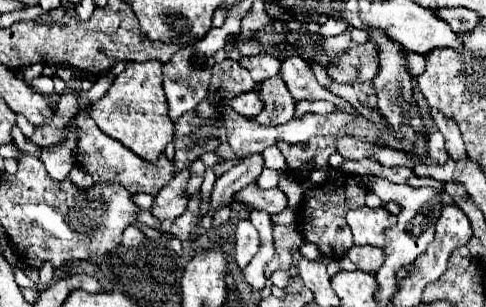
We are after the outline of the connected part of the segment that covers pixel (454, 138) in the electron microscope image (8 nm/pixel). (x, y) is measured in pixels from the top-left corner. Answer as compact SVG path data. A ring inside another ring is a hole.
M431 110L431 116L433 116L433 120L435 120L435 124L439 126L439 130L441 130L441 134L445 136L445 148L447 148L447 152L451 154L451 158L453 160L465 160L467 158L467 152L465 152L465 148L463 148L463 140L461 140L461 134L459 134L459 126L455 126L449 118L443 118L437 110Z

